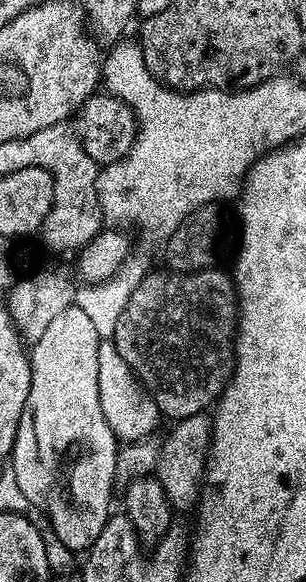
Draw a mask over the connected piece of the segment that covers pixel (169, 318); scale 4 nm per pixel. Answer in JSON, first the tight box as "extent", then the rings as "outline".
{"extent":[114,267,239,422],"outline":[[[219,267],[202,269],[199,273],[176,273],[174,271],[162,271],[163,273],[148,272],[137,291],[129,295],[129,303],[125,303],[125,311],[121,311],[121,319],[117,319],[117,331],[114,335],[114,343],[121,359],[129,363],[136,377],[142,383],[143,388],[150,393],[157,403],[160,414],[164,418],[171,417],[172,422],[185,419],[189,415],[207,413],[223,396],[225,387],[231,384],[231,377],[235,374],[235,339],[239,327],[239,294],[235,292],[235,282],[230,272],[222,273]]]}

